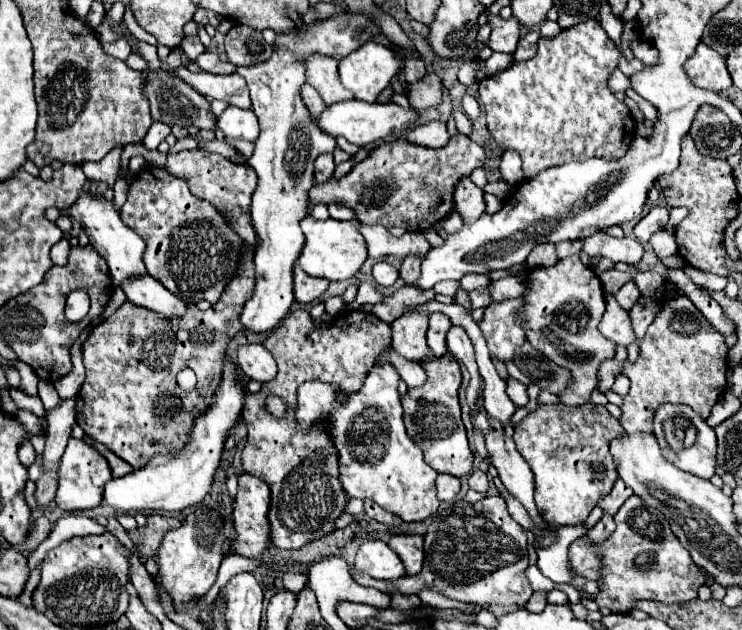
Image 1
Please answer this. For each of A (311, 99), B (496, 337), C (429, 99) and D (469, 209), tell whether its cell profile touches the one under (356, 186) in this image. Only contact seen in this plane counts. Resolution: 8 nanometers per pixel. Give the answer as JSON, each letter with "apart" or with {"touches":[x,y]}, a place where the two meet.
{"A":"apart","B":"apart","C":"apart","D":{"touches":[454,187]}}

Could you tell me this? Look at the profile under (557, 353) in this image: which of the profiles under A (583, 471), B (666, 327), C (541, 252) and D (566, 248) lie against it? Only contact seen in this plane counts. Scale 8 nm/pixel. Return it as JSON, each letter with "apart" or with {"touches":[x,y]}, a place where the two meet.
{"A":{"touches":[573,405]},"B":{"touches":[598,369]},"C":{"touches":[544,266]},"D":{"touches":[568,255]}}

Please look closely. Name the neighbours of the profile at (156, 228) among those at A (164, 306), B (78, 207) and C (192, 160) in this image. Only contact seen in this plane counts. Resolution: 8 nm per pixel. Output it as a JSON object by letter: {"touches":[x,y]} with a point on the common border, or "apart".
{"A":{"touches":[167,288]},"B":{"touches":[139,235]},"C":{"touches":[209,203]}}

